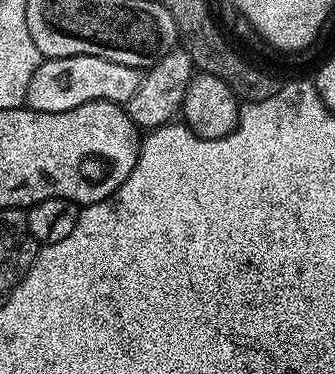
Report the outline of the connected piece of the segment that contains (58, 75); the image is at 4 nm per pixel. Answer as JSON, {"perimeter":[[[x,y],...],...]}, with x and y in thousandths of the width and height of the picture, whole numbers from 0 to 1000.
{"perimeter":[[[284,147],[152,152],[101,182],[93,222],[81,222],[75,281],[104,297],[155,302],[197,302],[275,270],[340,270],[370,283],[415,243],[424,203],[418,184],[379,179],[367,168],[331,168],[331,158],[296,158]]]}

